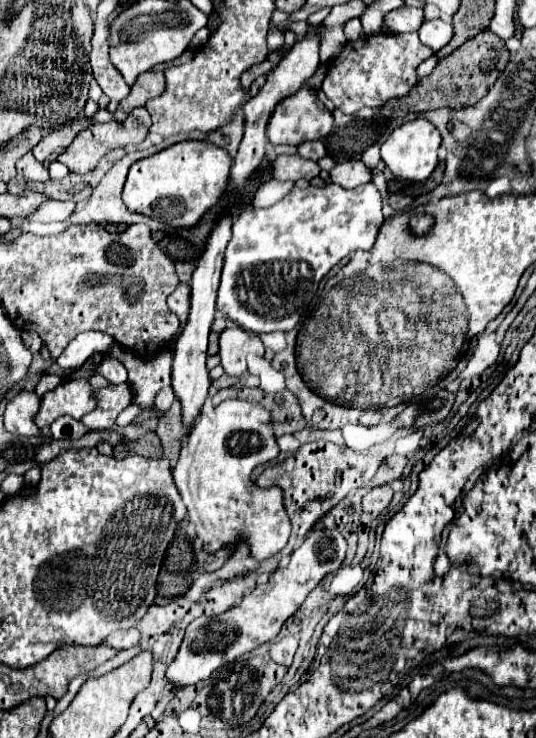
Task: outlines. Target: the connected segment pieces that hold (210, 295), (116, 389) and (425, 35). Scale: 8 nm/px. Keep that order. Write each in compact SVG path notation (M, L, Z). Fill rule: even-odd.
M225 215L219 219L219 223L215 225L209 241L207 241L207 249L203 251L203 255L199 257L199 263L193 271L193 281L191 281L191 313L187 319L185 329L181 331L177 343L175 343L175 357L173 357L173 381L171 387L175 391L175 395L181 399L183 405L183 417L187 425L193 425L197 415L201 413L201 407L209 395L209 387L211 387L211 379L209 379L209 371L205 367L205 359L207 359L207 337L209 337L209 329L215 317L215 299L217 299L217 287L219 287L219 277L221 277L221 269L223 269L223 259L225 259L225 247L231 239L231 215Z
M127 383L113 385L109 389L97 389L97 409L93 413L87 413L81 423L89 431L101 431L111 429L115 425L117 415L131 405L131 391Z
M431 19L425 21L419 27L419 39L429 45L433 51L439 51L441 47L445 47L453 37L453 25L443 21L443 19Z

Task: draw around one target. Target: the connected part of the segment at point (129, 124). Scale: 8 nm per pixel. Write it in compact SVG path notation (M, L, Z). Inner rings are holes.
M139 107L139 109L131 111L131 115L127 117L127 121L123 121L123 123L109 121L109 123L99 123L99 125L93 125L93 127L81 131L75 137L75 141L65 149L65 153L61 153L57 157L57 161L63 163L63 165L67 165L71 173L89 173L89 171L93 171L97 167L99 159L105 157L107 153L111 153L115 149L121 149L121 147L125 147L129 143L135 143L135 145L143 143L143 139L149 133L149 127L151 127L149 111L145 107Z

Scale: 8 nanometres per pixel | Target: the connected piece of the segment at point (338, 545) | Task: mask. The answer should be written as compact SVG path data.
M319 531L303 541L299 549L291 553L291 559L285 567L271 573L265 585L255 587L247 593L241 605L215 615L215 617L199 617L195 619L185 633L181 649L175 661L167 669L167 677L175 687L185 687L191 683L199 683L207 679L215 669L235 661L237 657L255 651L259 645L275 639L283 627L283 623L303 605L307 595L321 583L321 579L339 569L345 559L347 541L339 531Z

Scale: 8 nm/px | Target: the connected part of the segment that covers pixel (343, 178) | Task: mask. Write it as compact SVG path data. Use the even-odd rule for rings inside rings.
M343 161L337 163L331 171L331 181L343 185L345 189L353 189L357 185L365 185L371 181L371 171L365 167L363 161Z

